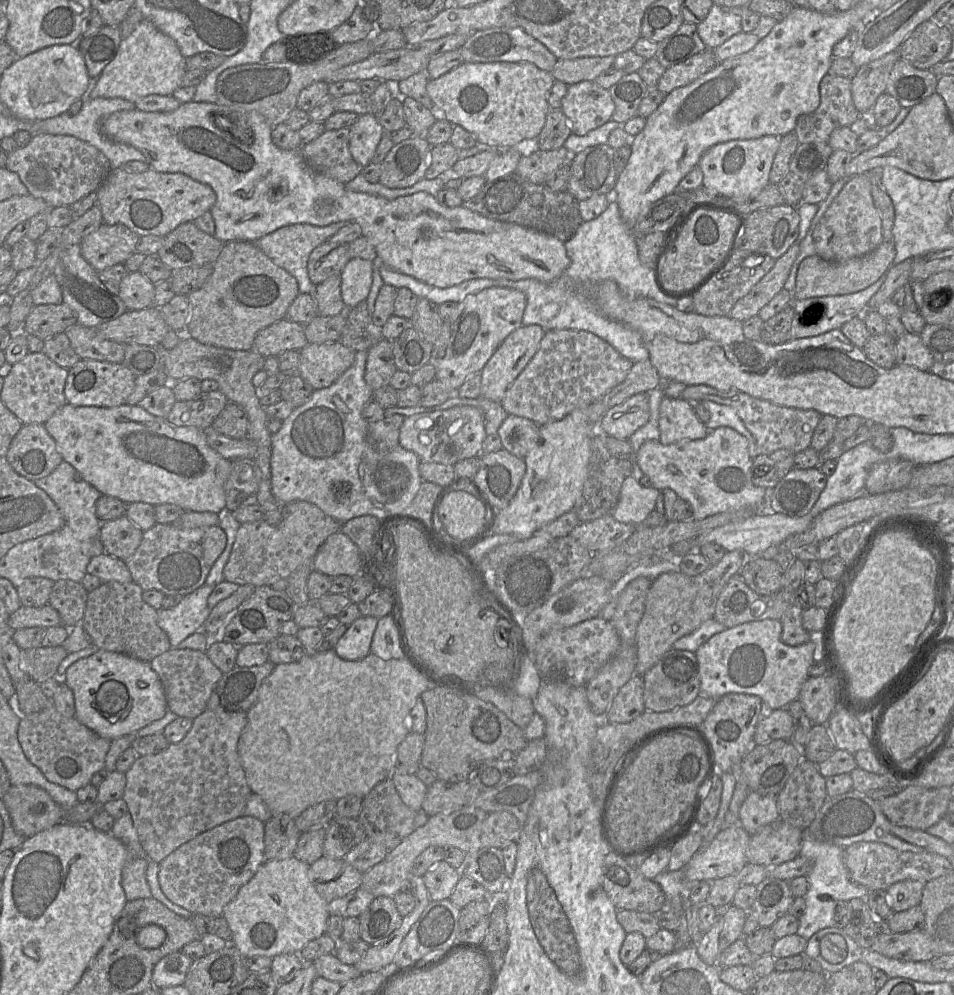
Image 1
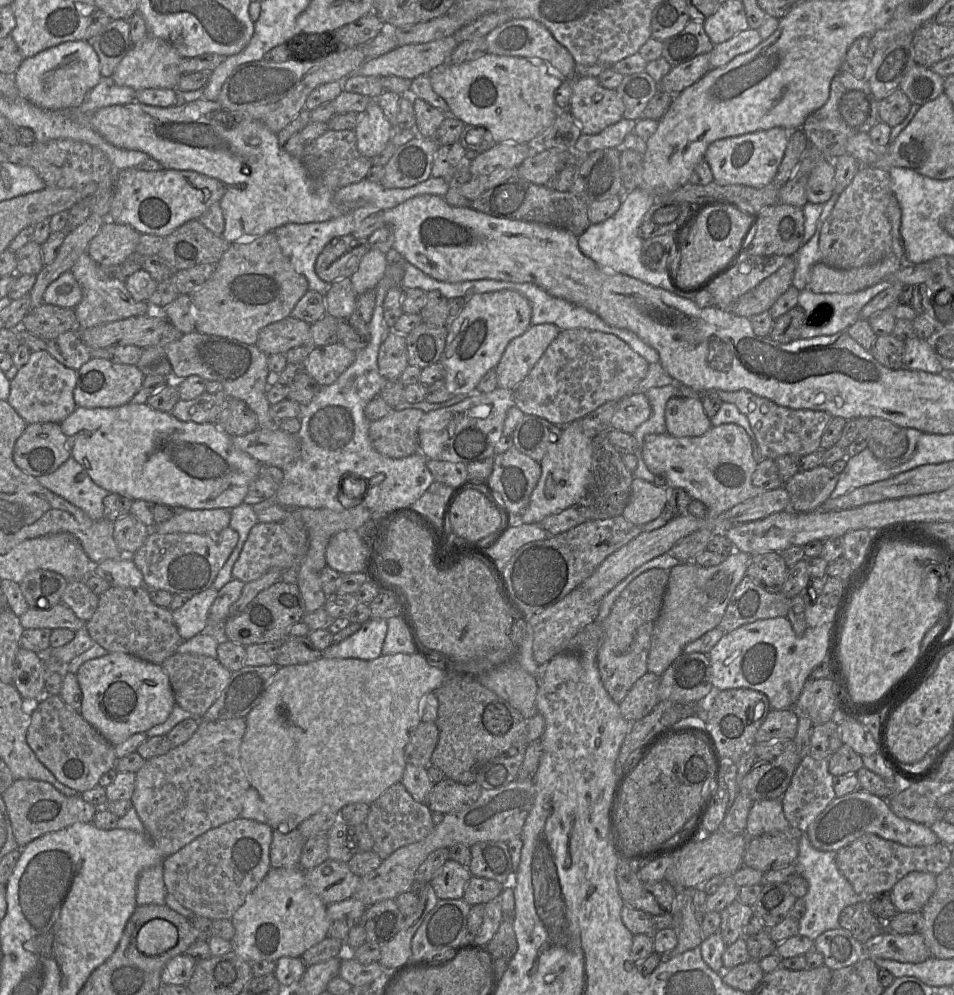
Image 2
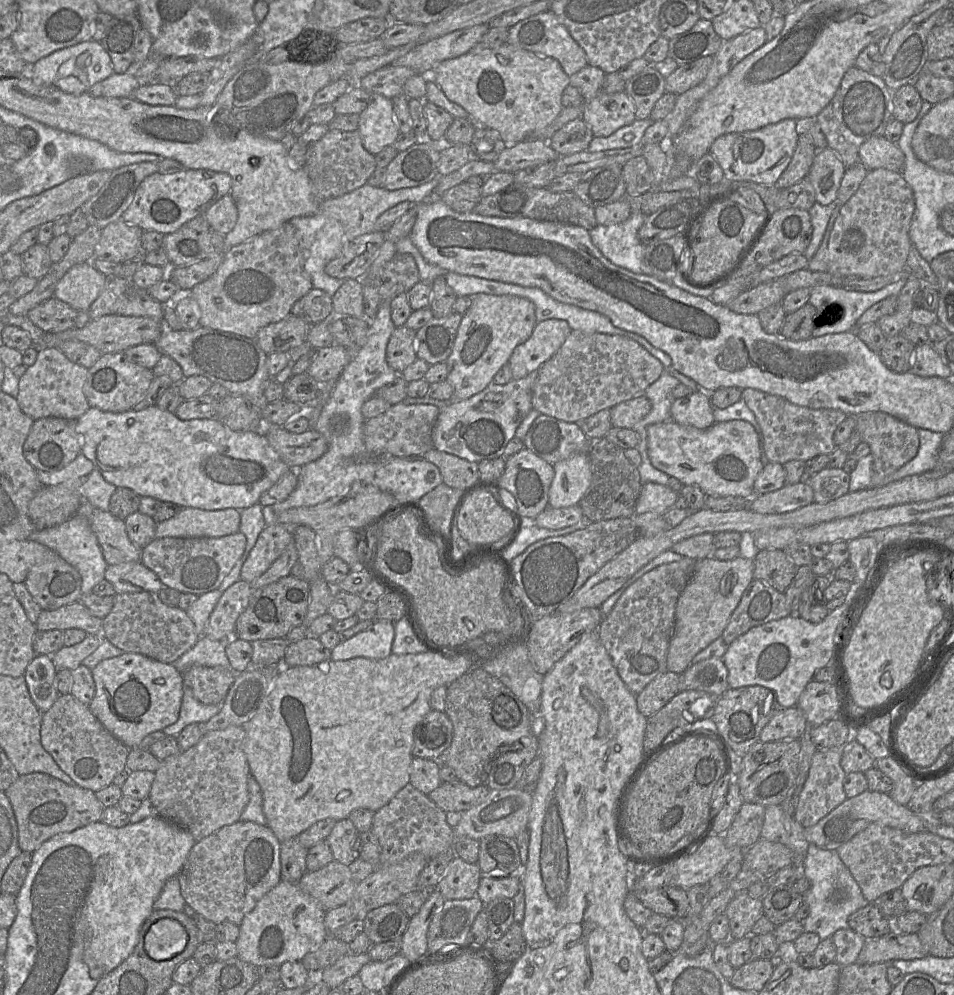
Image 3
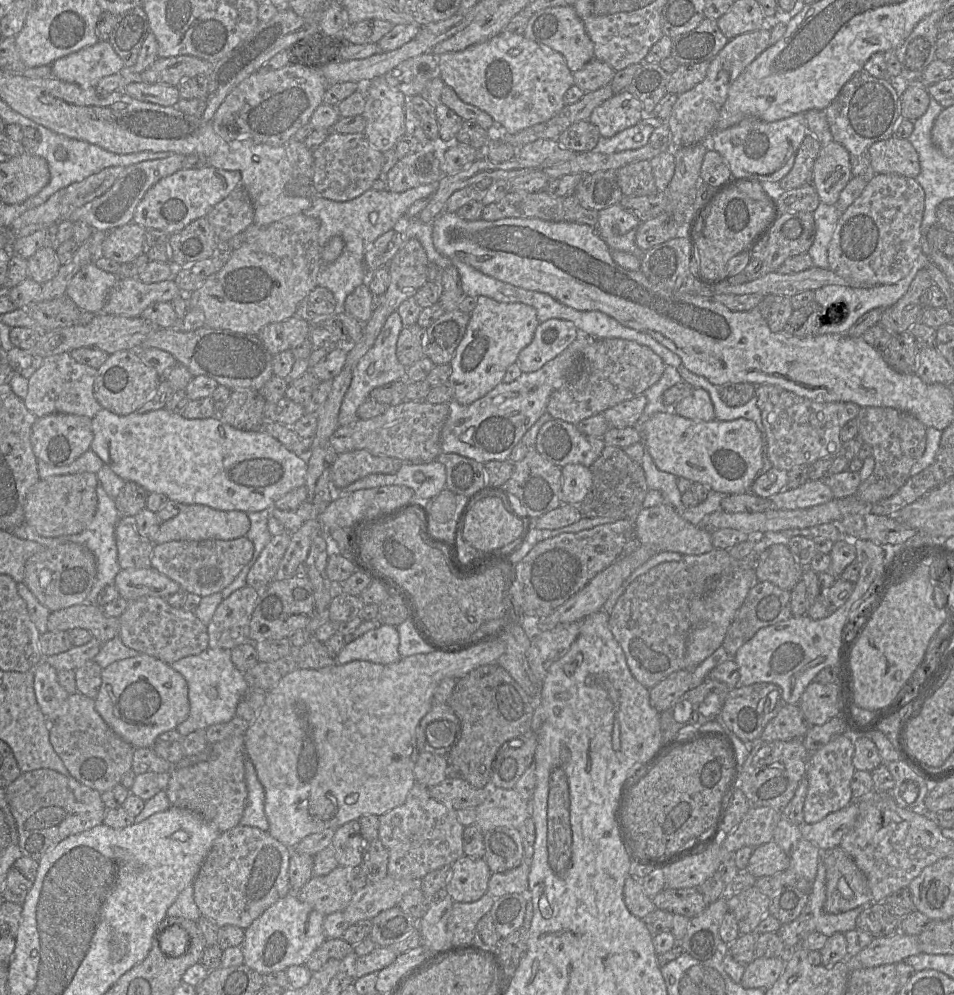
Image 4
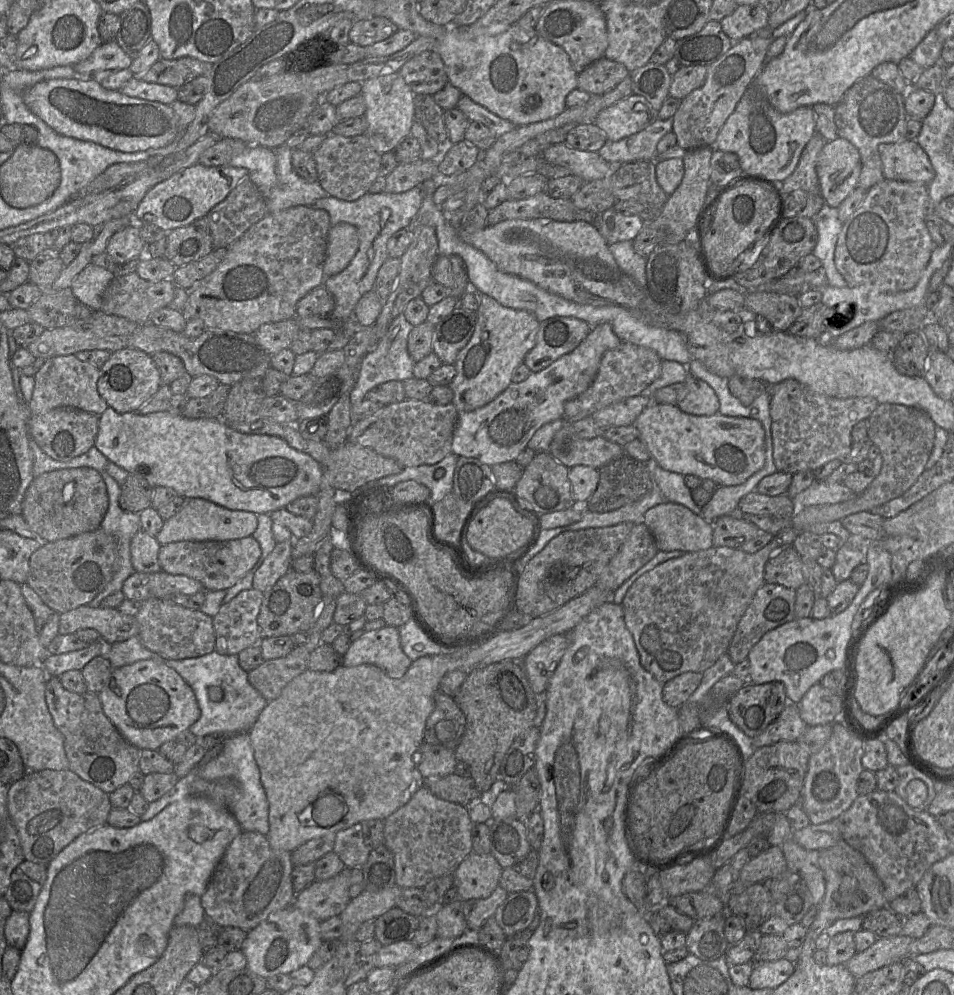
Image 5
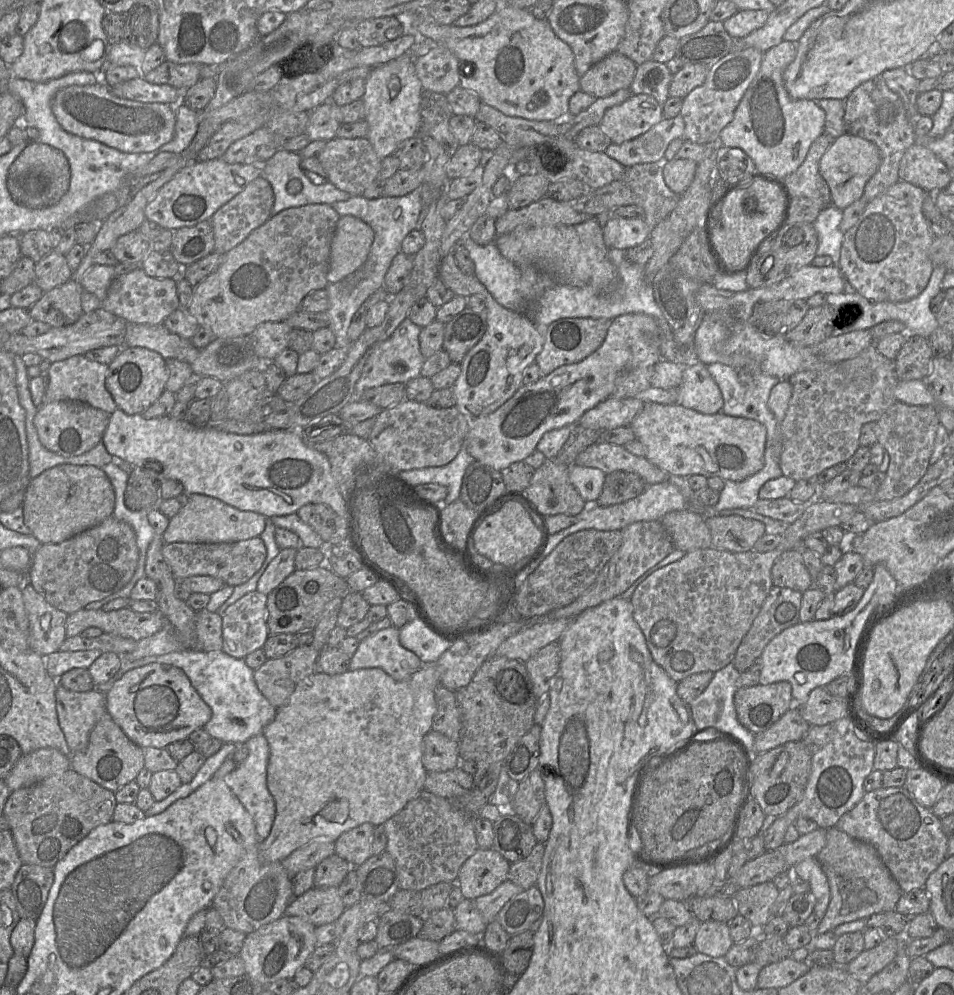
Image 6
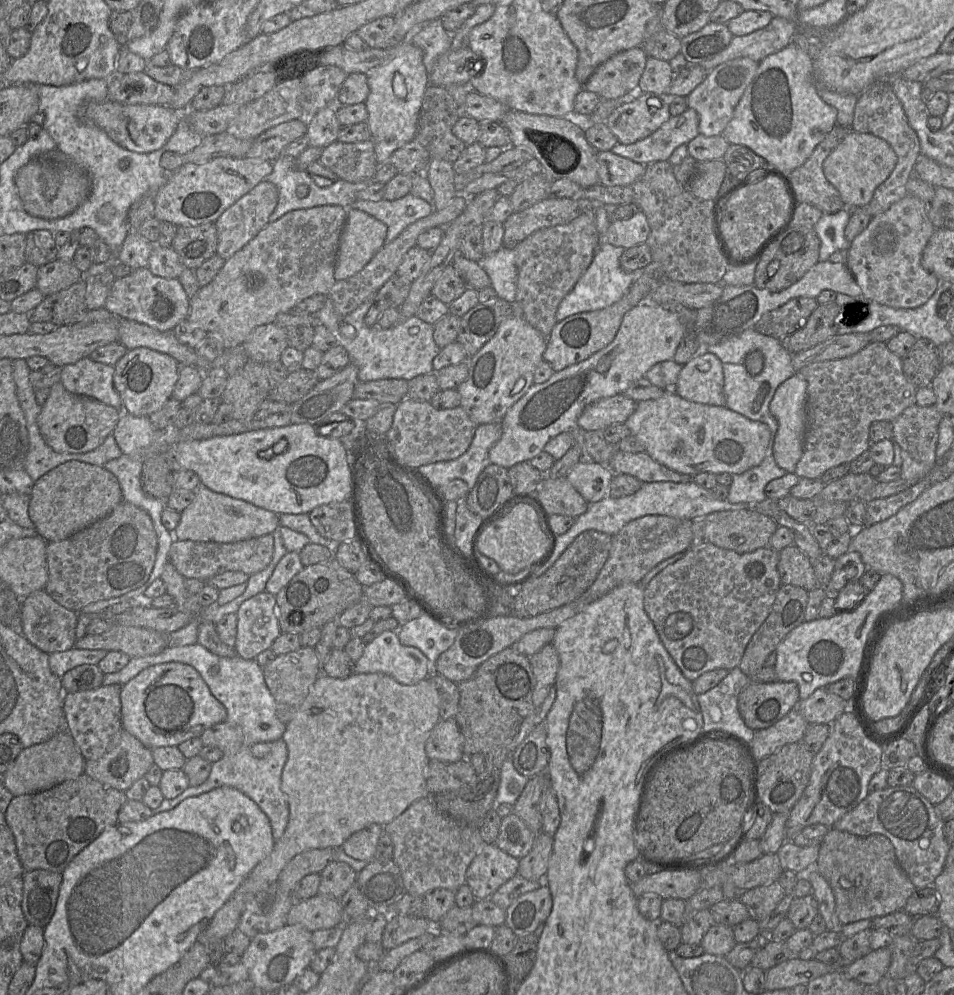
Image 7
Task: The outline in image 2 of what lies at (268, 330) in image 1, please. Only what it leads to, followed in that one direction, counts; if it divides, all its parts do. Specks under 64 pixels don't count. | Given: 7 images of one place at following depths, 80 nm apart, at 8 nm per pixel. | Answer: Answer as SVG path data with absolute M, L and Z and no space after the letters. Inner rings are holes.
M287 317L264 327L257 338L257 347L266 355L285 354L288 350L311 345L311 324Z

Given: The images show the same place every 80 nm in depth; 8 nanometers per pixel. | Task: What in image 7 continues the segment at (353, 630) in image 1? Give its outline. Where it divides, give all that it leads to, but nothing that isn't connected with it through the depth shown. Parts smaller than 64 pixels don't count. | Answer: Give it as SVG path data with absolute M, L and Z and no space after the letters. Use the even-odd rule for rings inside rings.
M384 631L366 644L362 656L354 665L356 674L375 672L386 674L401 684L413 685L428 678L432 674L432 667L419 649L402 645L394 631Z

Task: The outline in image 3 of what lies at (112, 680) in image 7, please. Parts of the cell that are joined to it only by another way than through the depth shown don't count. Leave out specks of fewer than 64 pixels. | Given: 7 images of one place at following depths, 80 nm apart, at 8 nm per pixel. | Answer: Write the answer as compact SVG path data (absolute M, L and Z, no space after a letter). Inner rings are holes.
M202 635L191 649L171 664L180 673L194 665L231 668L225 652L228 642L212 640ZM185 686L177 721L161 731L166 735L177 737L187 725L205 723L210 720L221 710L222 704L223 702L211 705L203 704L194 697L192 689L189 686Z

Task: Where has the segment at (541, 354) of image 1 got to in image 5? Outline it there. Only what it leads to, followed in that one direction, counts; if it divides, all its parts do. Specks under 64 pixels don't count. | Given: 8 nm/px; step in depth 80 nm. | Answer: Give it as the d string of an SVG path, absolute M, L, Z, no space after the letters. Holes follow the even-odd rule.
M622 342L617 348L603 355L590 387L578 397L565 403L563 420L566 423L573 423L590 417L613 403L641 395L660 376L662 362L662 359L653 350Z

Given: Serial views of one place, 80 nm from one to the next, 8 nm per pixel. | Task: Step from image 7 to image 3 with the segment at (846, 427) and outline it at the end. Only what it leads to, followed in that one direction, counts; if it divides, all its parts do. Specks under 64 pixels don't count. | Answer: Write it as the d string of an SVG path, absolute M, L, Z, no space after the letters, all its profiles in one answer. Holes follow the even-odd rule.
M756 389L742 390L741 400L753 412L763 435L764 451L770 462L785 464L791 460L807 461L818 455L829 455L836 448L833 436L847 414L836 409L811 409Z

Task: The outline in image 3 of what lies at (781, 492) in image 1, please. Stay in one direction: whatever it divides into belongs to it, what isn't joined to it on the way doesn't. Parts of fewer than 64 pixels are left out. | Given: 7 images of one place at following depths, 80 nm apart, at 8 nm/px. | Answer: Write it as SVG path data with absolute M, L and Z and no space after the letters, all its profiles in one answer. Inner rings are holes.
M825 467L820 472L809 477L805 483L813 489L814 503L827 503L849 493L850 474L842 468Z

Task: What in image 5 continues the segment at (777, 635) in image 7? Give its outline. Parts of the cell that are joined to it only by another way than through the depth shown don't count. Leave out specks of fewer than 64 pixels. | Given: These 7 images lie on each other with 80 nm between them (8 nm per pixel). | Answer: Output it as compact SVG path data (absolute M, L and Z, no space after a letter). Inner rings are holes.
M765 583L755 593L750 605L740 619L727 654L734 664L747 659L752 647L766 634L785 623L796 618L795 615L796 591L779 584Z

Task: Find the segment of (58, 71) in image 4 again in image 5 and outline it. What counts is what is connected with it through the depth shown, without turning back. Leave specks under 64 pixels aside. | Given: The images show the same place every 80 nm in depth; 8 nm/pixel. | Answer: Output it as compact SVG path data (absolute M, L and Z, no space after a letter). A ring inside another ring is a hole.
M103 42L91 56L73 65L77 79L89 80L97 72L122 70L131 66L133 59L115 42Z

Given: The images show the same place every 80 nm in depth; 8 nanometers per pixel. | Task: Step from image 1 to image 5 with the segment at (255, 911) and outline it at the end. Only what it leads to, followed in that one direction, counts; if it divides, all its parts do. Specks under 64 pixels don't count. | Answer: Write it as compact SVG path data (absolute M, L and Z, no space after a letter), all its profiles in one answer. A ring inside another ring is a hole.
M293 905L271 913L264 921L247 932L241 951L250 971L264 979L277 974L290 974L307 965L312 955L321 946L320 923Z

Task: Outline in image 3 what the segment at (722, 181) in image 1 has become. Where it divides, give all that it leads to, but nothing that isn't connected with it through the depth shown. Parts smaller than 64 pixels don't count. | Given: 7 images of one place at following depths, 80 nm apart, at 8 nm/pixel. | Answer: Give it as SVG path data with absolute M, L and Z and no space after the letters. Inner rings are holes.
M785 119L755 131L722 135L712 143L709 153L721 166L725 180L775 186L792 159L799 135L797 120Z

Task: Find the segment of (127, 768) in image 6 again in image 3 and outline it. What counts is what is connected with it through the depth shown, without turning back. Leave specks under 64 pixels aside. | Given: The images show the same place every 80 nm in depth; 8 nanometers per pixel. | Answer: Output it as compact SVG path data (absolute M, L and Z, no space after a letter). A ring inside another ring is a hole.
M70 693L59 695L52 707L42 714L41 744L75 785L94 792L109 786L119 773L127 770L126 761L131 750L101 724L89 705L80 702Z

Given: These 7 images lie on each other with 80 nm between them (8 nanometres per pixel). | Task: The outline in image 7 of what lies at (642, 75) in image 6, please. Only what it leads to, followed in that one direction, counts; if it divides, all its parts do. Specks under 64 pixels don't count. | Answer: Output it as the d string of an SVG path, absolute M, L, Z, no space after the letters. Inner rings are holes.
M648 57L639 80L638 91L656 95L668 95L675 73L668 61Z

